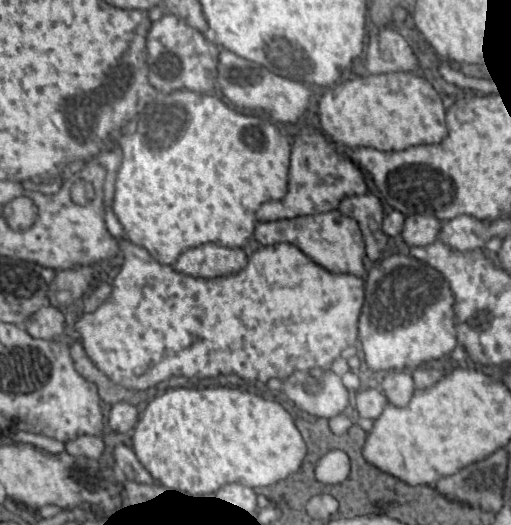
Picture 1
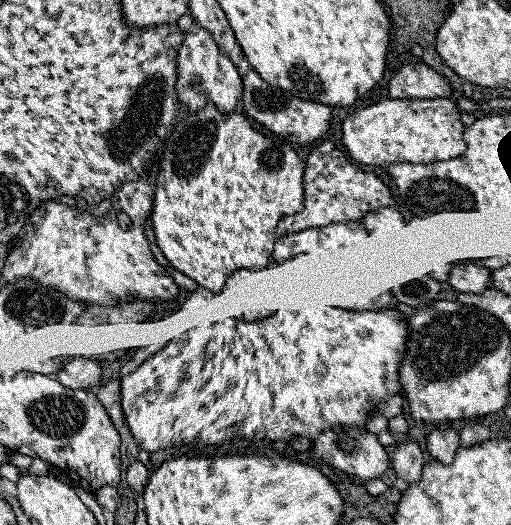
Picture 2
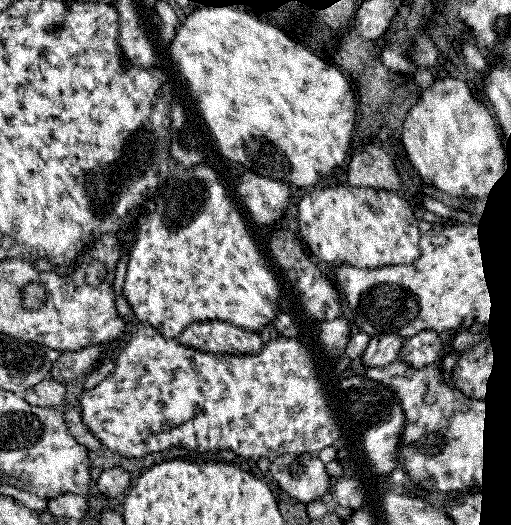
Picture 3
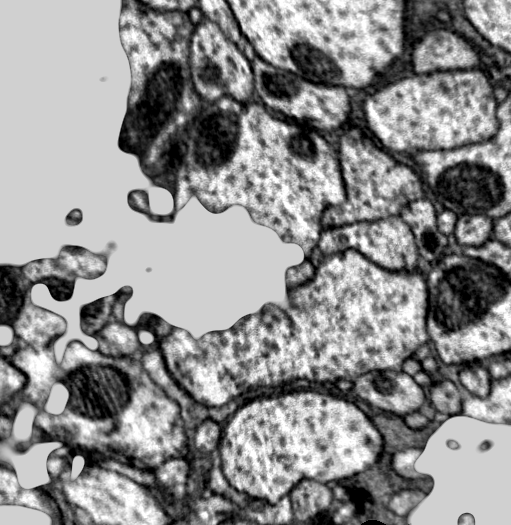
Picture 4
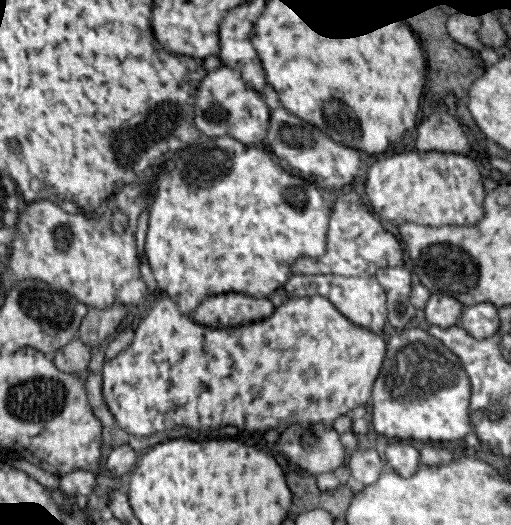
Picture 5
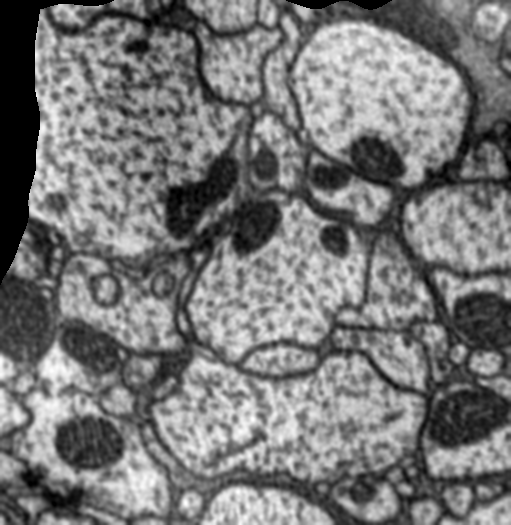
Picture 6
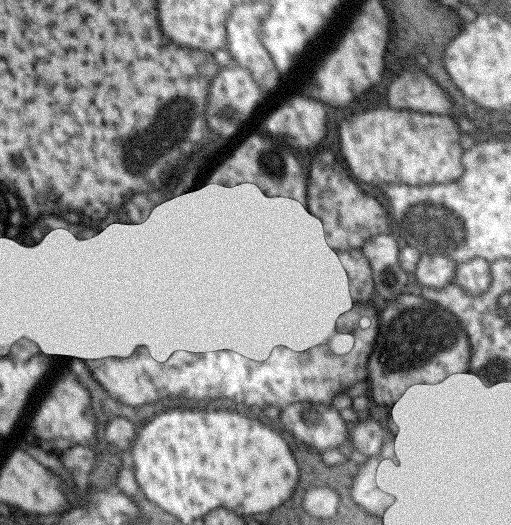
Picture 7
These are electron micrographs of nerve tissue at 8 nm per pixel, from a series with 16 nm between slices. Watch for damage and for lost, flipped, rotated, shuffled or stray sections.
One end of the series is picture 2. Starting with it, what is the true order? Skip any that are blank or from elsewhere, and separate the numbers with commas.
2, 7, 4, 5, 3, 6, 1

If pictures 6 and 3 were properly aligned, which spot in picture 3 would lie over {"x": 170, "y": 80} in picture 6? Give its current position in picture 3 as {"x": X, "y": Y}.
{"x": 86, "y": 58}

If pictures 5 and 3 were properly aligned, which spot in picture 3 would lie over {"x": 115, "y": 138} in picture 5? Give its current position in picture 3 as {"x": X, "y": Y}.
{"x": 90, "y": 182}

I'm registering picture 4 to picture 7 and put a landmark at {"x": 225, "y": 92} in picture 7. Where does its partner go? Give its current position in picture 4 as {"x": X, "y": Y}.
{"x": 203, "y": 50}

